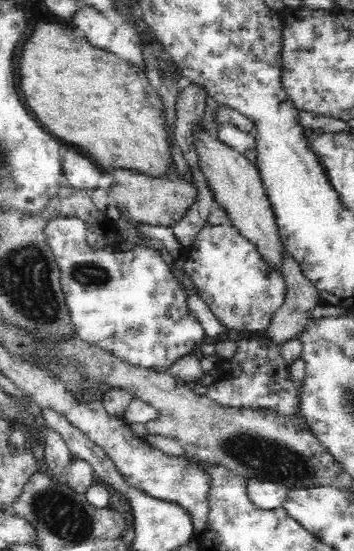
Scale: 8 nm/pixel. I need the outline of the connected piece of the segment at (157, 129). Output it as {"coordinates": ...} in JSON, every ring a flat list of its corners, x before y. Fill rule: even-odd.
{"coordinates":[[38,22,32,26,30,38,22,48,22,62,18,62,18,84,26,96,26,104,34,110,36,118,60,140,80,148,88,158,105,168,137,170,151,178,164,177,172,170,171,143,176,144,173,135,168,134,164,102,157,87,148,75,128,59,88,44,88,39,75,30,68,30,62,24]]}

